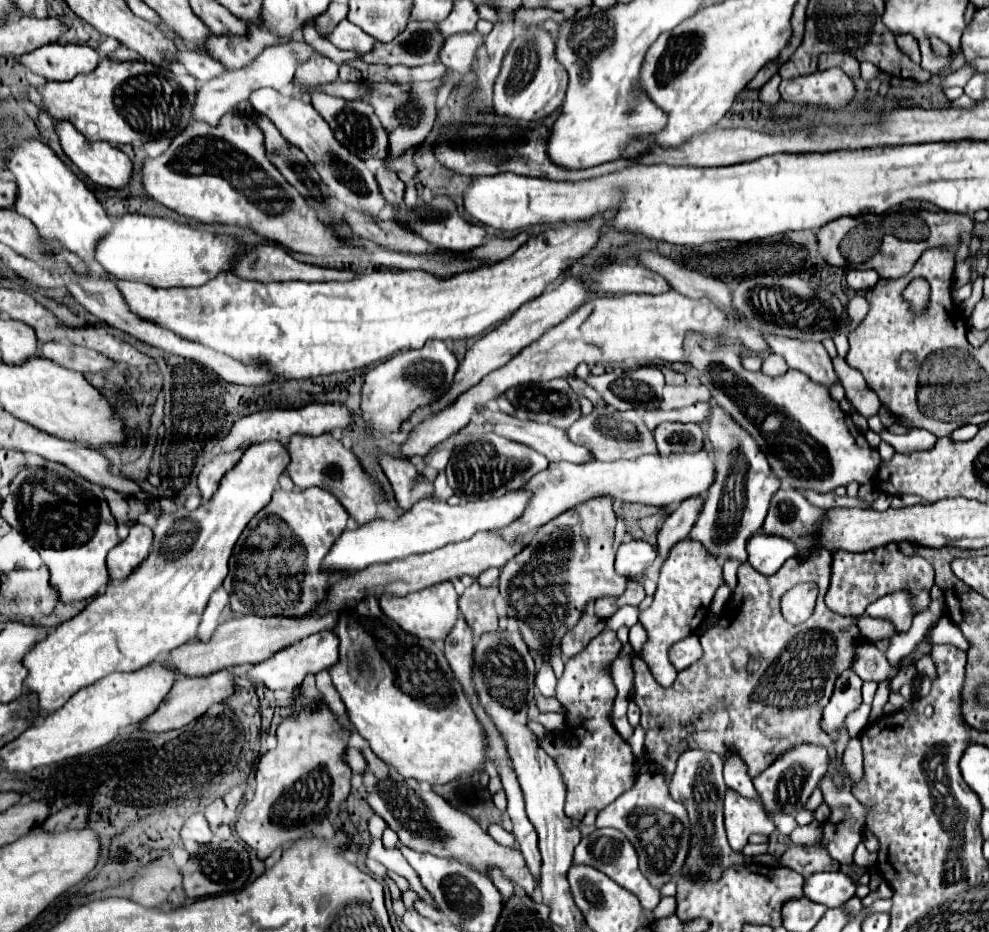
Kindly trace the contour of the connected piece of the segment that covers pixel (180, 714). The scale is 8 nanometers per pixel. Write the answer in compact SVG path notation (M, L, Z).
M220 670L220 672L208 674L208 676L182 676L174 684L174 688L166 696L166 700L160 704L160 708L144 720L142 728L150 730L150 732L166 732L166 730L182 728L188 722L192 722L192 720L200 718L202 714L206 714L206 710L212 704L224 702L228 696L232 696L234 688L236 688L236 676L230 670Z

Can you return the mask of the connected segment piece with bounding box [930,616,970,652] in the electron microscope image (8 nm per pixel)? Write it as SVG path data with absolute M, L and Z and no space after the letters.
M942 616L940 622L936 624L934 632L931 632L930 645L933 646L934 644L952 644L952 646L962 648L962 650L966 650L966 652L968 652L968 648L970 648L968 640L962 636L960 628L958 628L948 616Z

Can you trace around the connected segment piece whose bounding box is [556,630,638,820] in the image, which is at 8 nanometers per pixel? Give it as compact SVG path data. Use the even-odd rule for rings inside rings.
M604 630L584 652L570 658L562 678L558 680L556 698L566 710L566 724L572 736L578 740L578 748L584 752L572 752L572 766L562 764L562 776L568 786L566 816L582 820L588 810L604 810L618 796L628 792L636 784L636 758L628 742L616 732L612 724L612 706L616 698L616 686L610 674L610 666L621 650L621 643L614 630Z

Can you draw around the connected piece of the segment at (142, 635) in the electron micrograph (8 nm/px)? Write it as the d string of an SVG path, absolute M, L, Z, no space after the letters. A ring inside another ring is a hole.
M262 442L258 446L250 446L244 452L240 462L224 474L216 494L210 500L202 502L196 510L188 510L184 502L172 498L176 510L170 514L160 512L160 516L156 518L156 526L152 528L152 550L134 568L134 572L126 580L110 582L104 594L90 600L80 614L62 622L34 650L24 656L24 666L28 668L26 686L30 692L38 694L40 710L44 714L62 708L68 698L80 688L86 688L112 672L134 672L138 668L144 668L148 666L148 662L166 656L170 650L196 636L210 594L222 586L228 574L228 558L238 536L242 534L250 518L270 502L272 492L278 488L278 476L286 470L288 460L290 456L280 442Z

